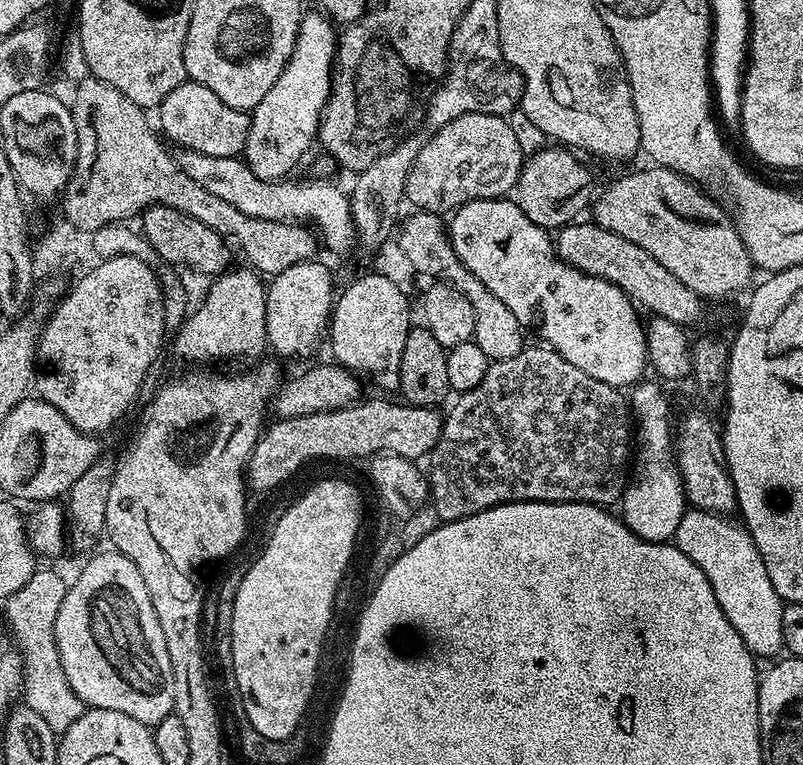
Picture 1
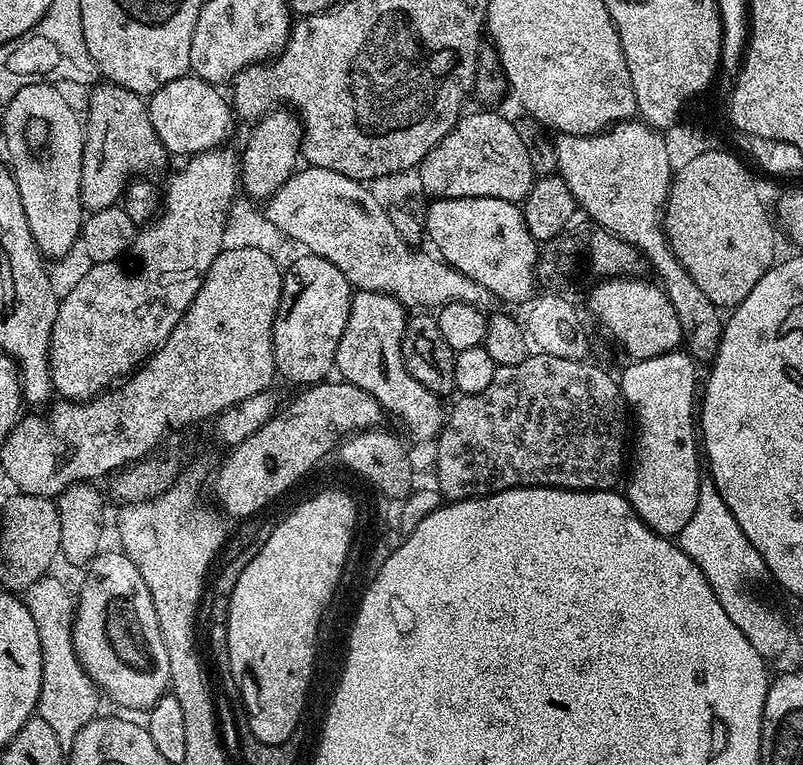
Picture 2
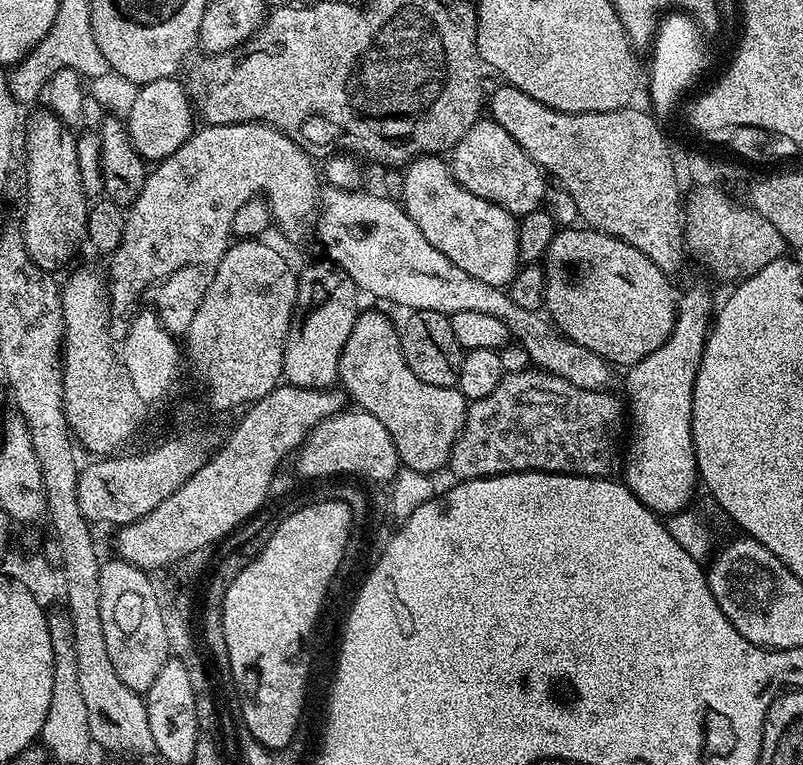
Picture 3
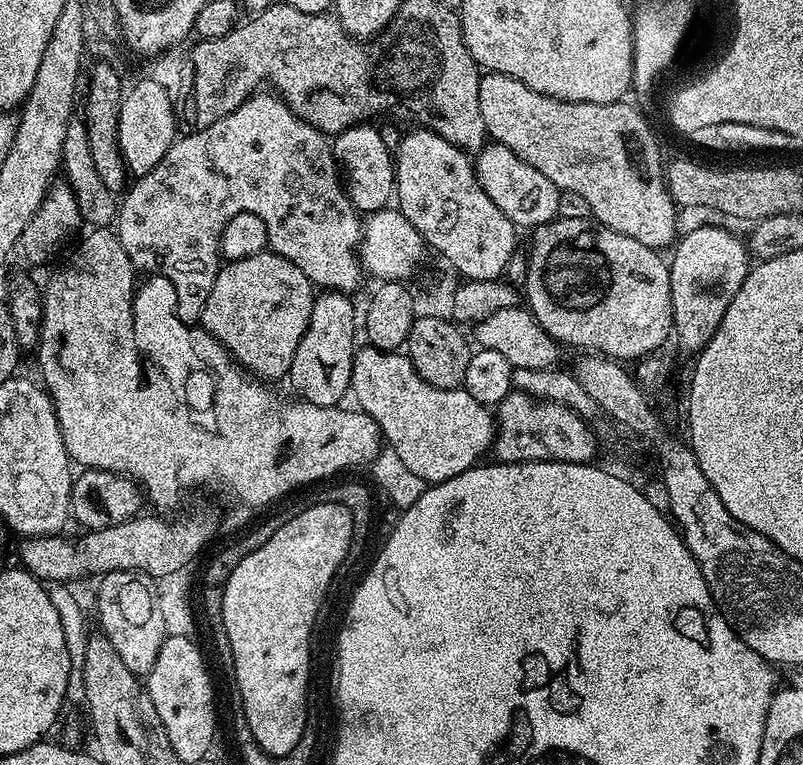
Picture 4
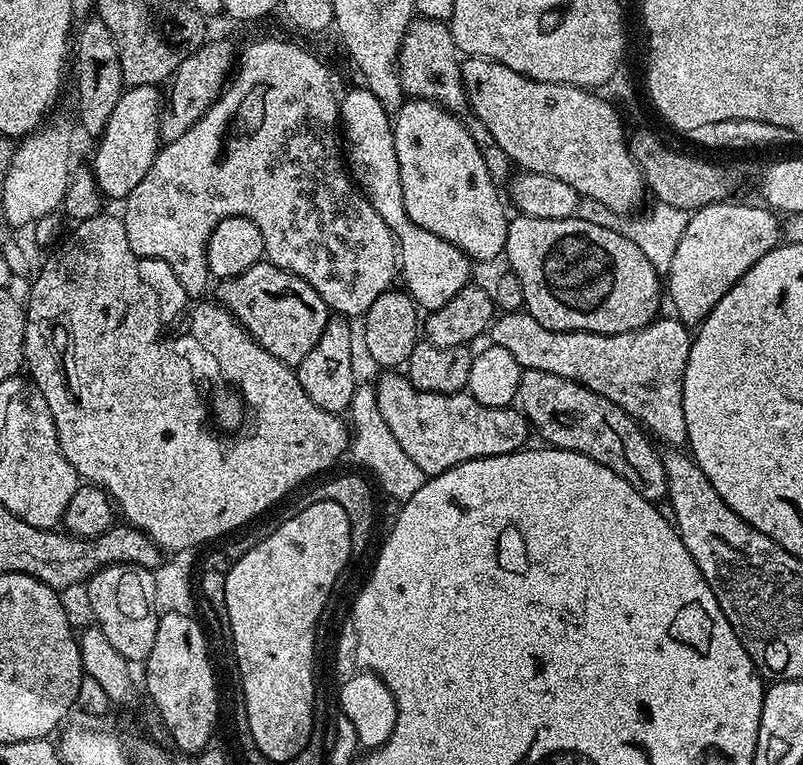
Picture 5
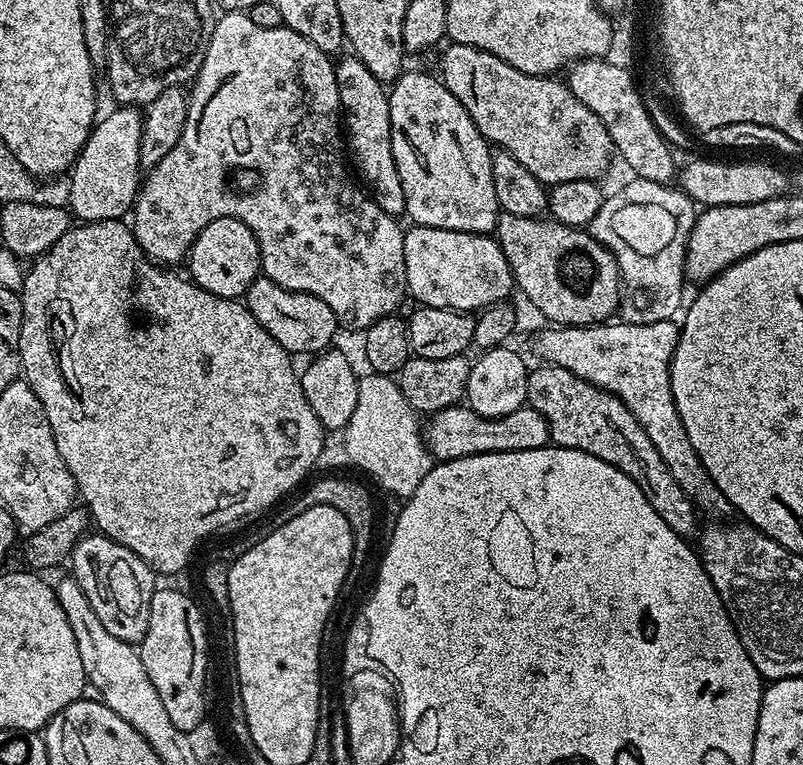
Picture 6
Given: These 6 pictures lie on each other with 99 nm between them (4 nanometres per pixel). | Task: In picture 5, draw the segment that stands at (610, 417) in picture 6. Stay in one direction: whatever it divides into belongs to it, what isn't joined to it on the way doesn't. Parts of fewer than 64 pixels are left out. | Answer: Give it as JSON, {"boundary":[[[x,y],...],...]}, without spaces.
{"boundary":[[[525,368],[520,374],[515,403],[524,413],[529,425],[535,431],[536,428],[540,431],[540,436],[544,439],[541,441],[545,445],[580,452],[586,458],[614,470],[614,474],[618,474],[618,478],[626,478],[626,482],[630,482],[630,486],[634,486],[634,490],[638,490],[642,498],[660,502],[667,497],[666,472],[660,461],[657,445],[650,439],[649,433],[632,417],[627,416],[618,405],[610,402],[610,398],[602,398],[602,394],[594,394],[594,390],[573,380],[558,378],[558,374],[546,374],[546,370]]]}

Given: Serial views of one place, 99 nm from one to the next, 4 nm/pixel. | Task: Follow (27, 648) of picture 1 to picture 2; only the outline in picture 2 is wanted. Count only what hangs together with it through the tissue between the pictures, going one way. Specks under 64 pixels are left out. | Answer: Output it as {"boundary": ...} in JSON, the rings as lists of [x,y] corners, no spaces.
{"boundary":[[[47,574],[23,593],[22,599],[34,618],[43,652],[42,690],[39,691],[37,715],[49,723],[61,745],[69,747],[83,726],[95,719],[100,699],[95,681],[85,674],[73,644],[75,599],[67,586],[54,575]]]}

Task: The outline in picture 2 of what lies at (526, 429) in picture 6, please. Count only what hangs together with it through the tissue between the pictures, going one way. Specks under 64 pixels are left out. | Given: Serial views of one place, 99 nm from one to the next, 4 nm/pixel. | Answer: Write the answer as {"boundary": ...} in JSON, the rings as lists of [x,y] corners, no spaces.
{"boundary":[[[357,291],[352,298],[350,314],[346,322],[346,330],[338,342],[336,351],[335,371],[341,372],[347,383],[366,390],[375,400],[382,405],[389,417],[396,416],[396,420],[416,440],[435,441],[444,427],[446,408],[440,404],[441,397],[435,396],[422,382],[418,382],[406,370],[402,358],[402,334],[406,323],[406,308],[400,301],[385,292],[361,292]]]}

